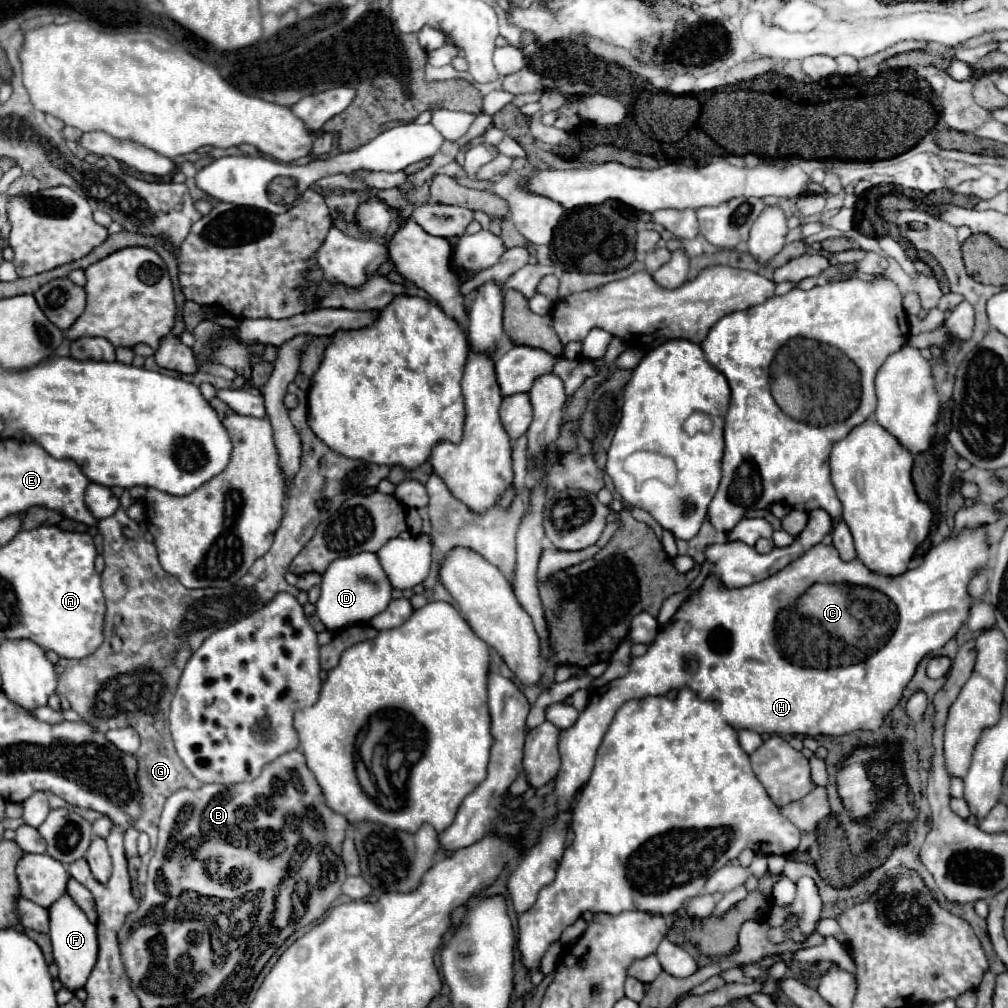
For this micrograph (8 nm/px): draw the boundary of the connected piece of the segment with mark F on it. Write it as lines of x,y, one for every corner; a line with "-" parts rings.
66,894
58,902
54,902
54,906
50,906
48,912
50,912
50,938
52,938
52,948
54,948
54,962
58,964
58,970
60,970
58,978
66,990
76,992
84,988
94,968
94,962
98,958
96,926
88,922
84,912

